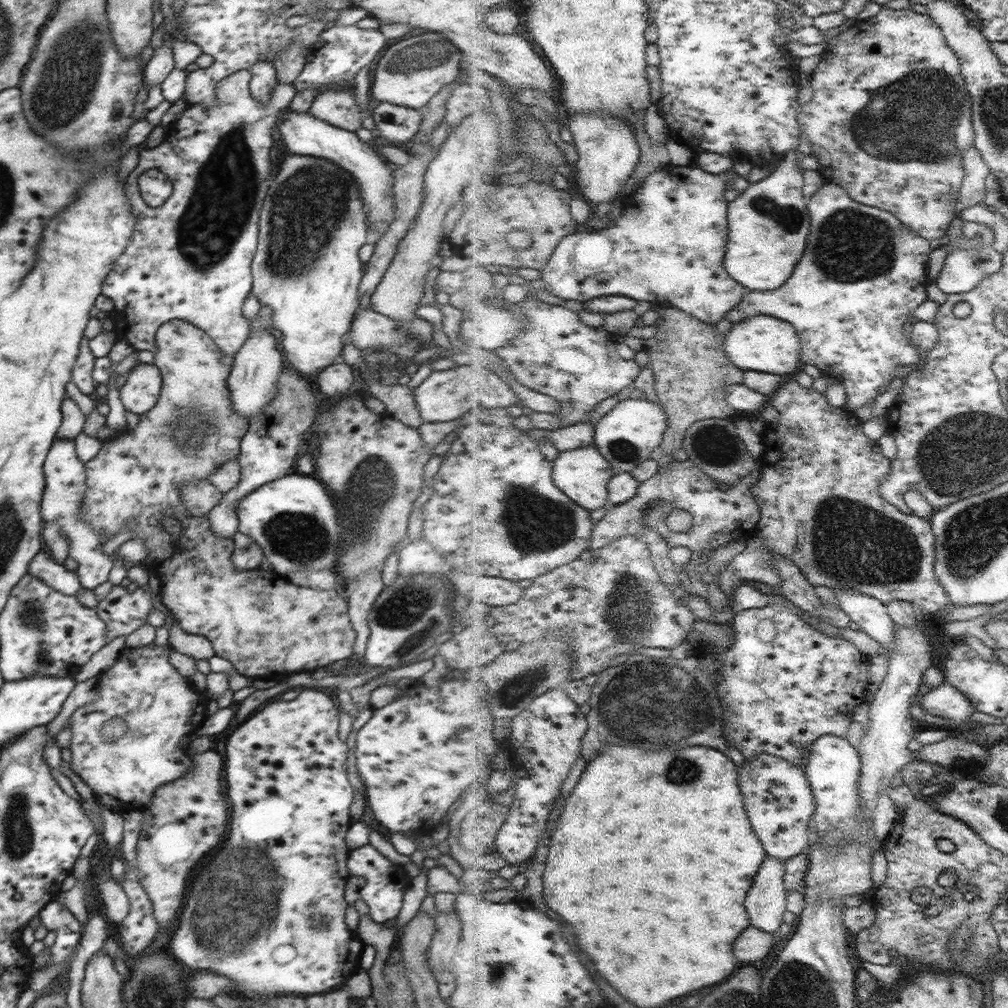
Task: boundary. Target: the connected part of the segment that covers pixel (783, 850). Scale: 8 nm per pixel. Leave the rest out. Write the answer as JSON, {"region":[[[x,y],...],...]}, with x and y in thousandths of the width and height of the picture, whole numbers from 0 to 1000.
{"region":[[[756,747],[748,754],[741,754],[734,766],[740,802],[760,844],[780,857],[788,849],[802,845],[806,840],[804,813],[811,808],[811,790],[798,763],[778,751]]]}

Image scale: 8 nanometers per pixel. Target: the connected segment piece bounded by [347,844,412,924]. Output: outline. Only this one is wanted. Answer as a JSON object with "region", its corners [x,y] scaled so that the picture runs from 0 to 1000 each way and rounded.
{"region":[[[367,837],[358,841],[346,843],[344,851],[345,870],[359,869],[363,873],[357,884],[358,891],[366,899],[366,905],[371,915],[380,917],[394,911],[399,901],[401,885],[405,883],[409,871],[402,865],[401,859],[389,856],[383,849],[380,849]]]}

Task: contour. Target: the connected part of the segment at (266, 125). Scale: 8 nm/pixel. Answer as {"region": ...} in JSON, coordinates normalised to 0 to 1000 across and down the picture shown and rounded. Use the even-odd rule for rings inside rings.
{"region":[[[247,68],[236,69],[228,75],[224,75],[223,78],[216,81],[214,87],[214,103],[210,107],[202,107],[202,105],[196,105],[196,103],[188,104],[181,112],[180,116],[172,122],[173,127],[171,133],[161,140],[161,143],[155,145],[155,147],[143,148],[137,153],[138,161],[136,165],[131,169],[126,178],[125,183],[125,194],[129,198],[129,206],[133,210],[134,224],[132,232],[129,234],[128,241],[125,244],[124,250],[117,256],[116,261],[110,266],[109,272],[105,275],[103,281],[101,281],[100,293],[108,295],[115,306],[109,310],[113,318],[113,329],[116,332],[116,336],[127,338],[135,348],[149,347],[149,349],[155,349],[155,329],[157,325],[164,319],[173,316],[185,317],[188,321],[201,327],[206,333],[212,335],[216,347],[220,349],[220,352],[226,354],[233,354],[238,345],[246,333],[248,333],[248,318],[240,311],[245,295],[249,294],[251,276],[249,270],[249,263],[255,248],[256,241],[256,214],[258,214],[258,206],[262,197],[264,196],[266,188],[268,188],[269,178],[272,176],[272,167],[270,159],[268,159],[268,149],[272,145],[271,127],[275,119],[276,111],[287,106],[290,98],[293,96],[295,90],[291,83],[284,83],[284,81],[278,81],[275,79],[270,87],[270,95],[268,99],[262,103],[258,103],[254,97],[249,94],[247,89],[247,82],[249,79],[249,72]],[[149,168],[159,168],[161,172],[167,174],[167,178],[172,183],[172,190],[169,192],[169,196],[157,204],[157,206],[151,206],[151,204],[145,202],[140,194],[138,185],[136,183],[137,176],[143,172],[143,170]]]}

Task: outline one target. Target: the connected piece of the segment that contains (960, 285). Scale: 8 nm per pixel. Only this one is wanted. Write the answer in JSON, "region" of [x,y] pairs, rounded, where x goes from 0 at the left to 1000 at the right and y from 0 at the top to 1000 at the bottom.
{"region":[[[974,236],[965,239],[964,246],[961,248],[946,248],[940,251],[938,262],[929,277],[929,283],[938,293],[949,293],[950,291],[958,291],[965,289],[978,273],[985,273],[992,268],[995,262],[995,254],[986,246],[985,242],[973,244],[972,240],[976,240]]]}

